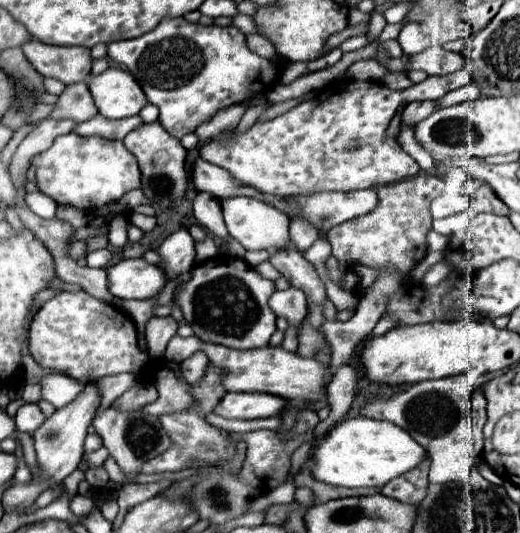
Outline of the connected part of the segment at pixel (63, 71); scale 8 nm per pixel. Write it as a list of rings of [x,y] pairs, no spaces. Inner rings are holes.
[[[28,41],[22,45],[26,59],[44,77],[54,77],[64,85],[80,83],[90,75],[92,57],[86,47],[50,47],[46,43]]]

